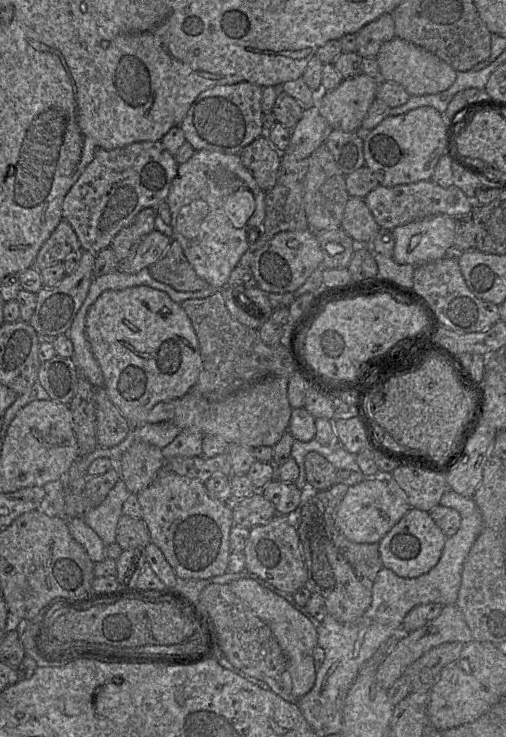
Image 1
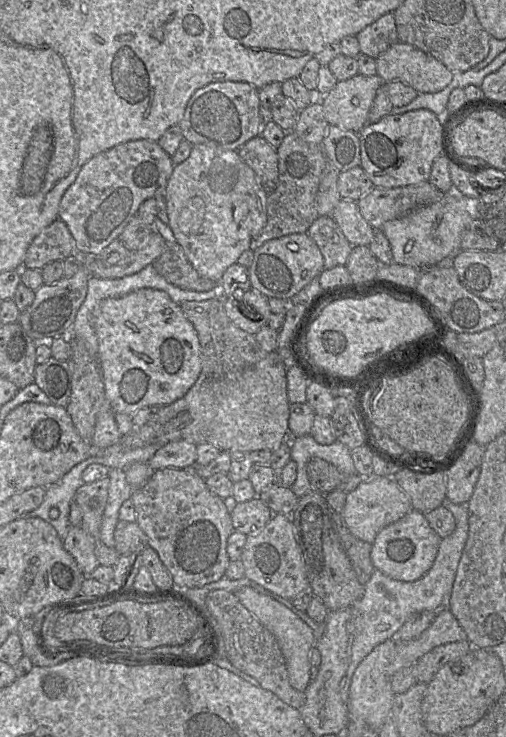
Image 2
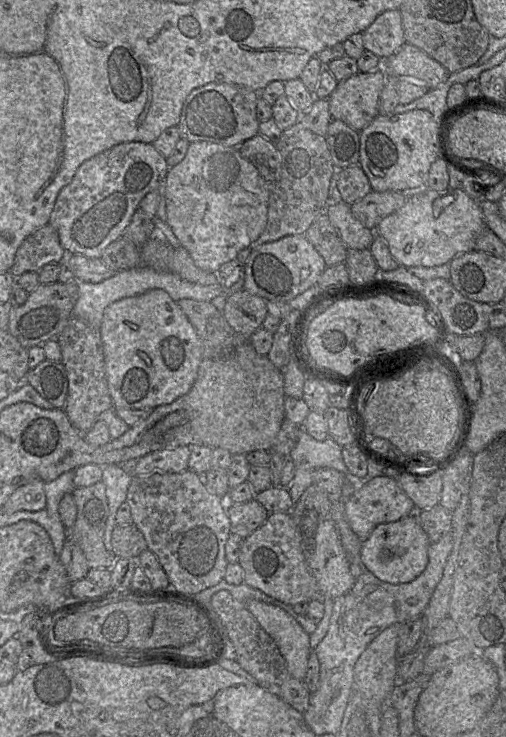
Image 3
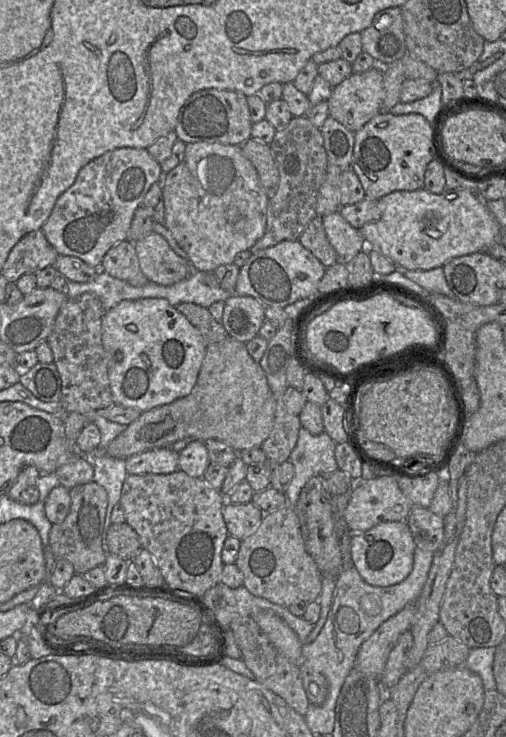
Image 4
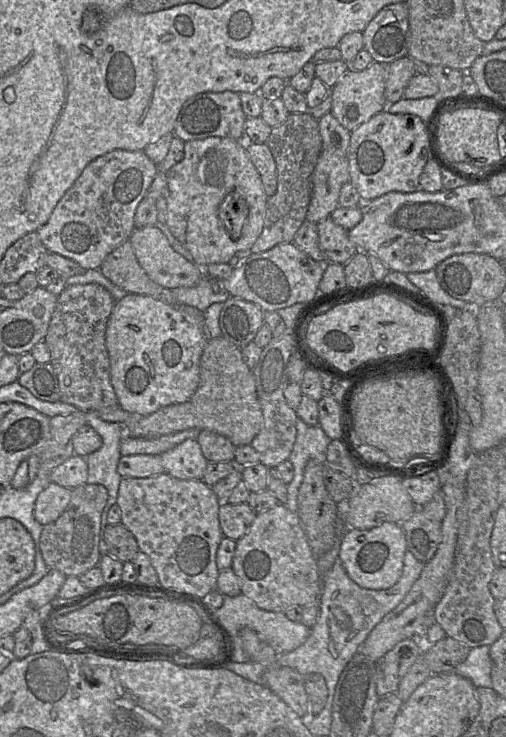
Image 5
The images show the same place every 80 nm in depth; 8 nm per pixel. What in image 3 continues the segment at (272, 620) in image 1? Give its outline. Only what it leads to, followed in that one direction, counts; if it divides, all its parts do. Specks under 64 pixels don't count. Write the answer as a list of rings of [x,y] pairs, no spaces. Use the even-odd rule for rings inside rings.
[[[249,599],[244,603],[244,609],[272,636],[291,673],[304,684],[306,659],[311,653],[309,634],[281,607],[266,600]]]

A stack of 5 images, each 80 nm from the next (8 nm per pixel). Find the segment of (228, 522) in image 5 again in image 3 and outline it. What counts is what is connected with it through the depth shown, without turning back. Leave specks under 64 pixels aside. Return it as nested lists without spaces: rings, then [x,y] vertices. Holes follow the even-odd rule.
[[[257,499],[246,503],[227,503],[231,534],[238,534],[243,538],[260,527],[268,514],[267,509]]]

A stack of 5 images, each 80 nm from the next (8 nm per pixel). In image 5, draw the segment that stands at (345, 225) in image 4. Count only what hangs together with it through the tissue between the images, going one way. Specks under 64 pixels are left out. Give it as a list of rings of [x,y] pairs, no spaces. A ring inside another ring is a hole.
[[[330,217],[317,223],[319,247],[326,255],[326,264],[346,264],[358,247],[349,239],[347,229],[336,224]]]

